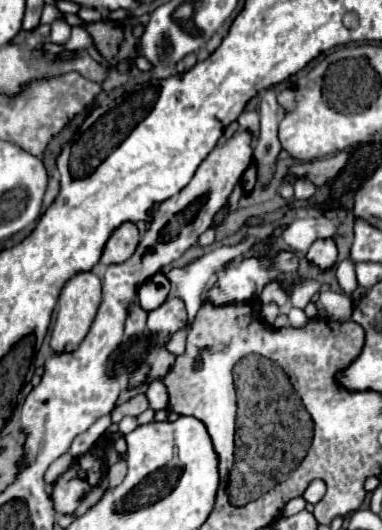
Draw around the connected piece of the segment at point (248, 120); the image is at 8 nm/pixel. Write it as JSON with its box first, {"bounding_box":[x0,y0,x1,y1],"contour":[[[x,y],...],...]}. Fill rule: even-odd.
{"bounding_box":[238,111,260,142],"contour":[[[244,111],[238,116],[240,128],[242,128],[242,130],[250,130],[252,136],[254,136],[254,142],[256,142],[256,138],[258,138],[258,130],[260,130],[258,120],[260,120],[260,118],[258,118],[258,112],[256,111]]]}

